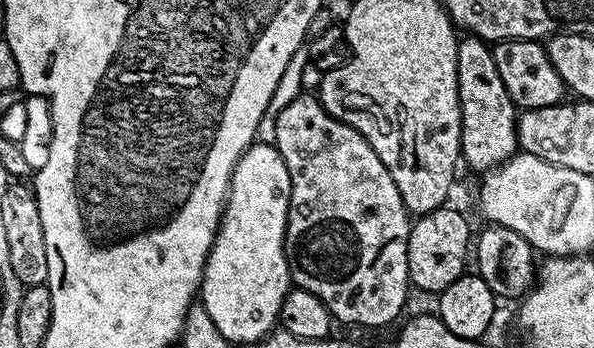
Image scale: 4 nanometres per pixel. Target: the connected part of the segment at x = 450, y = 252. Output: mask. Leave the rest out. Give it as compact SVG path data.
M443 207L423 213L410 226L408 235L408 275L411 286L416 290L437 295L443 293L456 279L466 272L468 254L472 249L472 233L466 217L458 209Z

